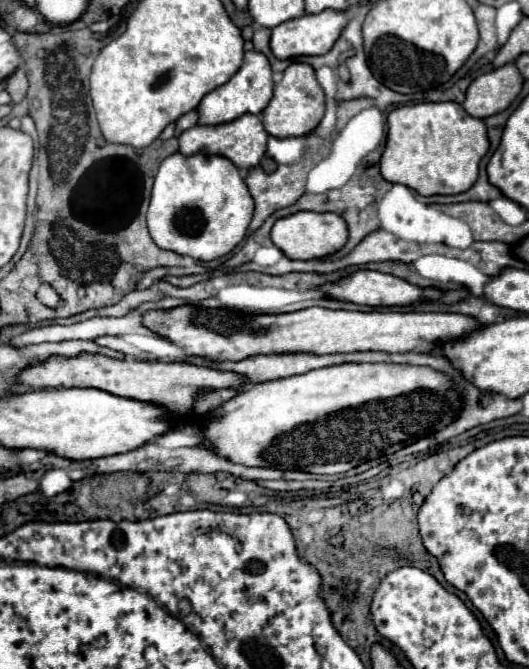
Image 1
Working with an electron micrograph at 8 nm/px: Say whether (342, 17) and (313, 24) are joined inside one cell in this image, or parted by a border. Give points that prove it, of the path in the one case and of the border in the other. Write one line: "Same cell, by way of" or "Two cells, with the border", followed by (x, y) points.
Same cell, by way of (328, 23)

